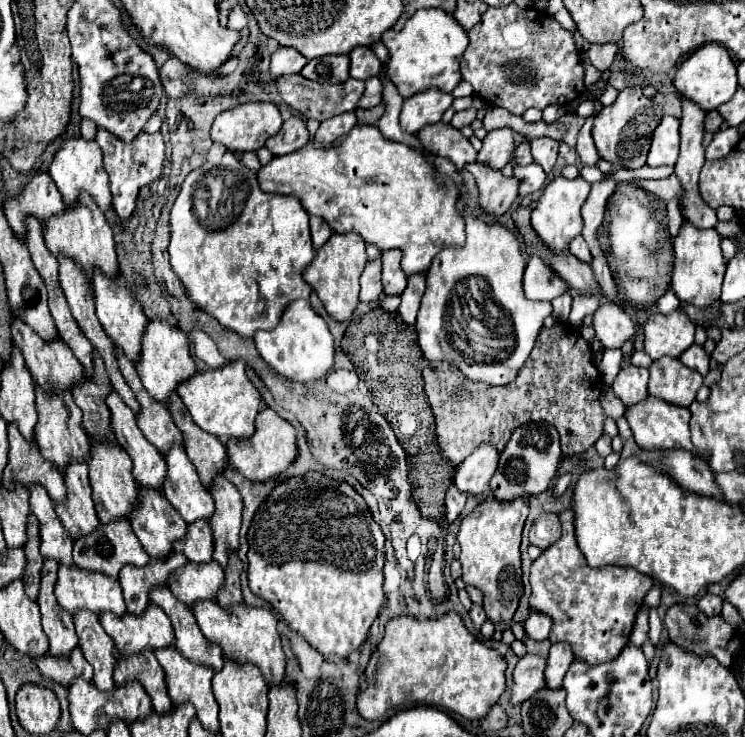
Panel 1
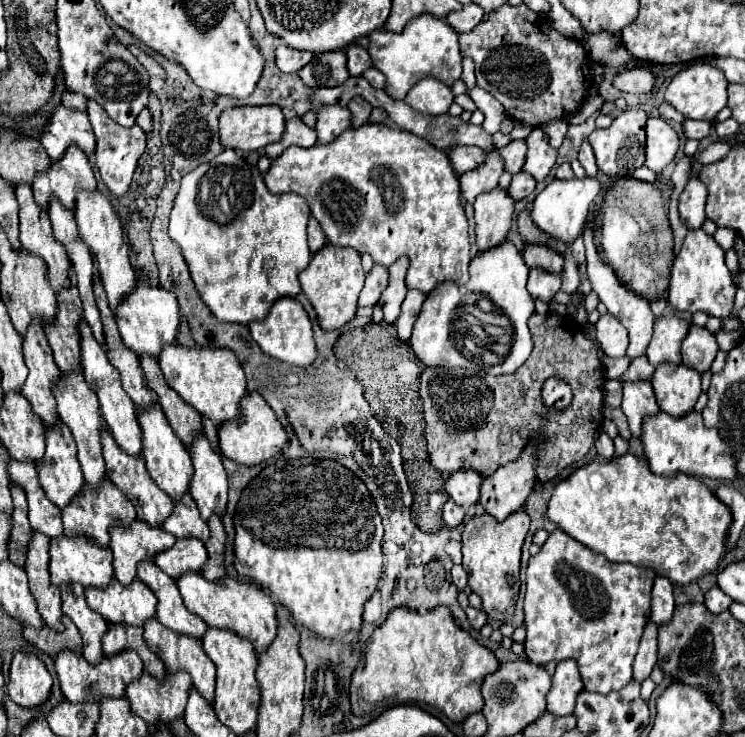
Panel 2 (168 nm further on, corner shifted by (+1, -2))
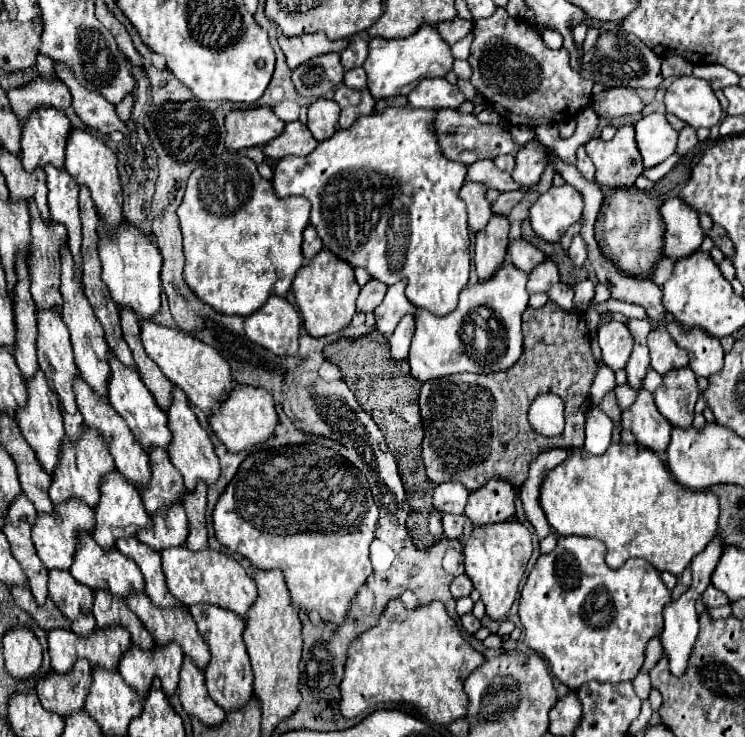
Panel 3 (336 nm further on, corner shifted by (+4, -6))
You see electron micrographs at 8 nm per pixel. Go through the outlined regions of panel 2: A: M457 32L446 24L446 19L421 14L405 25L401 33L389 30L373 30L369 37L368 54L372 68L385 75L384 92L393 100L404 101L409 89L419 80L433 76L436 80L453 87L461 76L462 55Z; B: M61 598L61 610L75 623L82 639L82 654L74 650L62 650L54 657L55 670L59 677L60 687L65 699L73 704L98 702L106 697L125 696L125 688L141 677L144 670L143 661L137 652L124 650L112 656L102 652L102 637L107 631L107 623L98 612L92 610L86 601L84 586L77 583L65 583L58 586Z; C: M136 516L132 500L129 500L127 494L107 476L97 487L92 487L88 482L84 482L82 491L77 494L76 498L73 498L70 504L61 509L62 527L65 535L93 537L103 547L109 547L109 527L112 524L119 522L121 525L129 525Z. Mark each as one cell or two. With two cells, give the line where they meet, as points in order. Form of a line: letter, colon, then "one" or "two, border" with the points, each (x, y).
A: one
B: two, border (82, 654), (93, 663), (97, 663), (103, 654)
C: one

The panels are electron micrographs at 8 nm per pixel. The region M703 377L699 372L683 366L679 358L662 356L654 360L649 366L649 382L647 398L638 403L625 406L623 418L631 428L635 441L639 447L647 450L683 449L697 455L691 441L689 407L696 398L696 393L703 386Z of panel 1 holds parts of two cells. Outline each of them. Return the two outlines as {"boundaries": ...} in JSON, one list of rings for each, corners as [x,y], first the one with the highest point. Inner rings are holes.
{"boundaries":[[[[662,356],[649,366],[648,394],[669,404],[689,408],[703,386],[699,372],[683,366],[679,358]]],[[[648,396],[638,403],[625,406],[623,418],[631,428],[633,435],[632,441],[635,441],[639,447],[647,450],[659,449],[683,449],[697,455],[697,451],[691,441],[689,408],[669,404],[657,396]]]]}

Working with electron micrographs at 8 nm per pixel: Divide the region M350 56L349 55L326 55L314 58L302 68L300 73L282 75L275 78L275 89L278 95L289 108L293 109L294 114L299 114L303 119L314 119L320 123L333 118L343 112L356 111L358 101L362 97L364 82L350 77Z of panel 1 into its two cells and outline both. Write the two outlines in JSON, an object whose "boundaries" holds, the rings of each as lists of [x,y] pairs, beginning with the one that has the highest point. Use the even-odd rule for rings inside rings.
{"boundaries":[[[[326,55],[314,58],[299,74],[318,83],[343,84],[350,79],[349,55]]],[[[294,73],[275,78],[275,89],[281,100],[293,109],[294,114],[301,115],[305,120],[313,118],[322,123],[343,112],[356,111],[363,94],[364,82],[350,77],[343,84],[318,83],[304,78],[302,74]]]]}

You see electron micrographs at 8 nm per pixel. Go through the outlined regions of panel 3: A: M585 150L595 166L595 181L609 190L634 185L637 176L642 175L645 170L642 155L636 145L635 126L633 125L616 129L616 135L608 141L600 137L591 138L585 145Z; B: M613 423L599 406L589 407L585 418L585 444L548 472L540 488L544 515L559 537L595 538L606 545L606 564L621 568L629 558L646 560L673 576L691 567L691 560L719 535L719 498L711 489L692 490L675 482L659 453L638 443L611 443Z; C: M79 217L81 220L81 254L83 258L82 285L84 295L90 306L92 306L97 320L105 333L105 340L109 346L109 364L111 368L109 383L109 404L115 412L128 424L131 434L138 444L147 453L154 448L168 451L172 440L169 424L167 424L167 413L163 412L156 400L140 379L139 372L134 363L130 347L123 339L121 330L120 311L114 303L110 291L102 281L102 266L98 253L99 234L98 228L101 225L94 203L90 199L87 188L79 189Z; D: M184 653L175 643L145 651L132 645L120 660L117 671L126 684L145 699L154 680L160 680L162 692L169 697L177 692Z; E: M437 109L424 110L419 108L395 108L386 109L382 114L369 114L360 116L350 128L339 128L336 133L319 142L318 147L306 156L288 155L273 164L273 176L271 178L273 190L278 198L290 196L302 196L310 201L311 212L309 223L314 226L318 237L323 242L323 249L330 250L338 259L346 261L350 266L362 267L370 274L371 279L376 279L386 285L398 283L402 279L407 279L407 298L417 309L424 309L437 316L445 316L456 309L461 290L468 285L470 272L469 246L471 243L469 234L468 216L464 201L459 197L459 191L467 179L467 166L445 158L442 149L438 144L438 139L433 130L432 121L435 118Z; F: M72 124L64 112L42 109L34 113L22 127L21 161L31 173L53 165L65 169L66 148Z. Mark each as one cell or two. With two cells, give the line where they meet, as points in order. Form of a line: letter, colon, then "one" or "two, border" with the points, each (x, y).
A: one
B: two, border (610, 442), (606, 449), (599, 454), (592, 454), (585, 448), (583, 449)
C: two, border (109, 351), (123, 365), (136, 371)
D: one
E: one
F: one

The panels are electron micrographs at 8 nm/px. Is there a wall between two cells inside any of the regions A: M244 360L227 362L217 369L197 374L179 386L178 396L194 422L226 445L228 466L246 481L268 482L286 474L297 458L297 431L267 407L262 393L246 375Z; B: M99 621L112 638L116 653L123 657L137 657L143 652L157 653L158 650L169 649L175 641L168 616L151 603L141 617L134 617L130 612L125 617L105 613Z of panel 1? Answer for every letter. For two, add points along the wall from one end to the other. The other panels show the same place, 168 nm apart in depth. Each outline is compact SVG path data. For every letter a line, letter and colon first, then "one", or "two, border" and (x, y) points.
A: two, border (266, 407), (257, 414), (251, 437), (244, 440), (232, 437), (223, 441)
B: one

